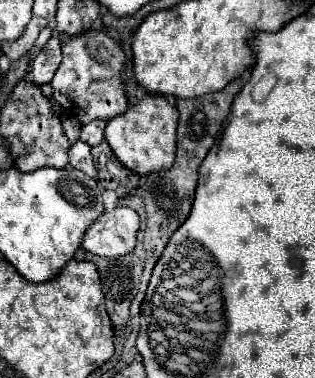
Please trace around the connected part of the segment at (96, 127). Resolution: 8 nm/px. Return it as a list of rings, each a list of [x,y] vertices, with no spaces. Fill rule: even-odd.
[[[94,120],[94,122],[86,124],[86,126],[82,126],[80,140],[84,140],[90,146],[98,146],[104,140],[104,128],[106,128],[104,120]]]

